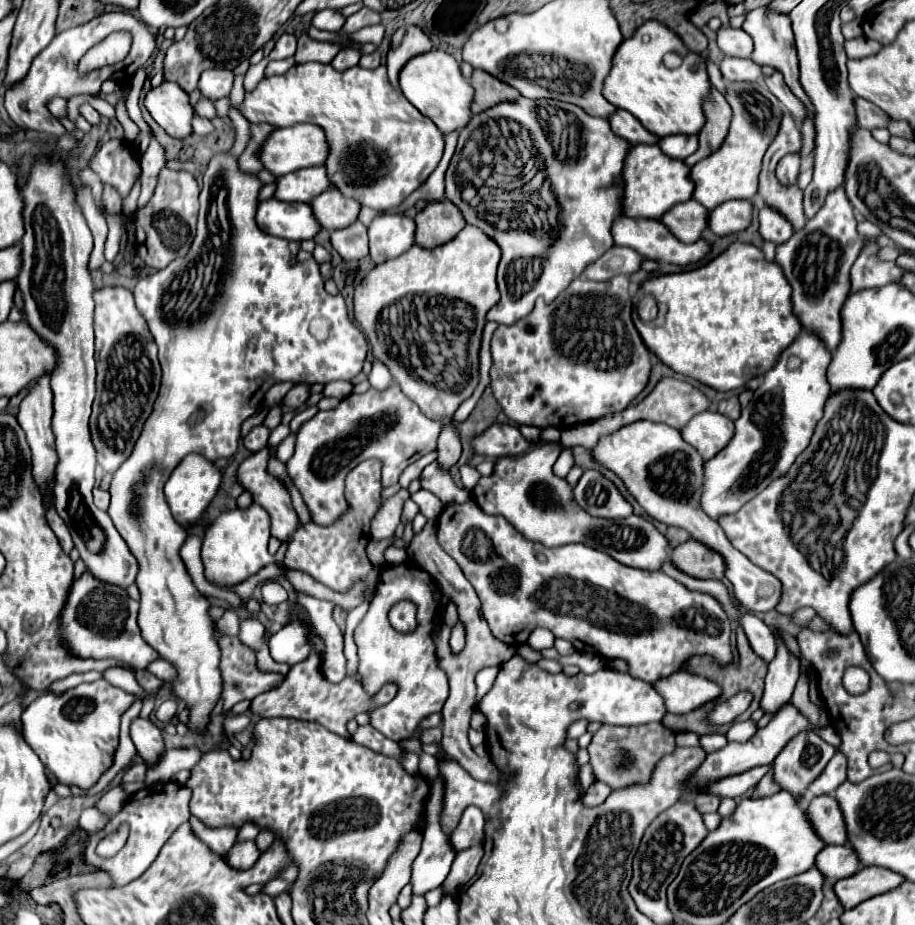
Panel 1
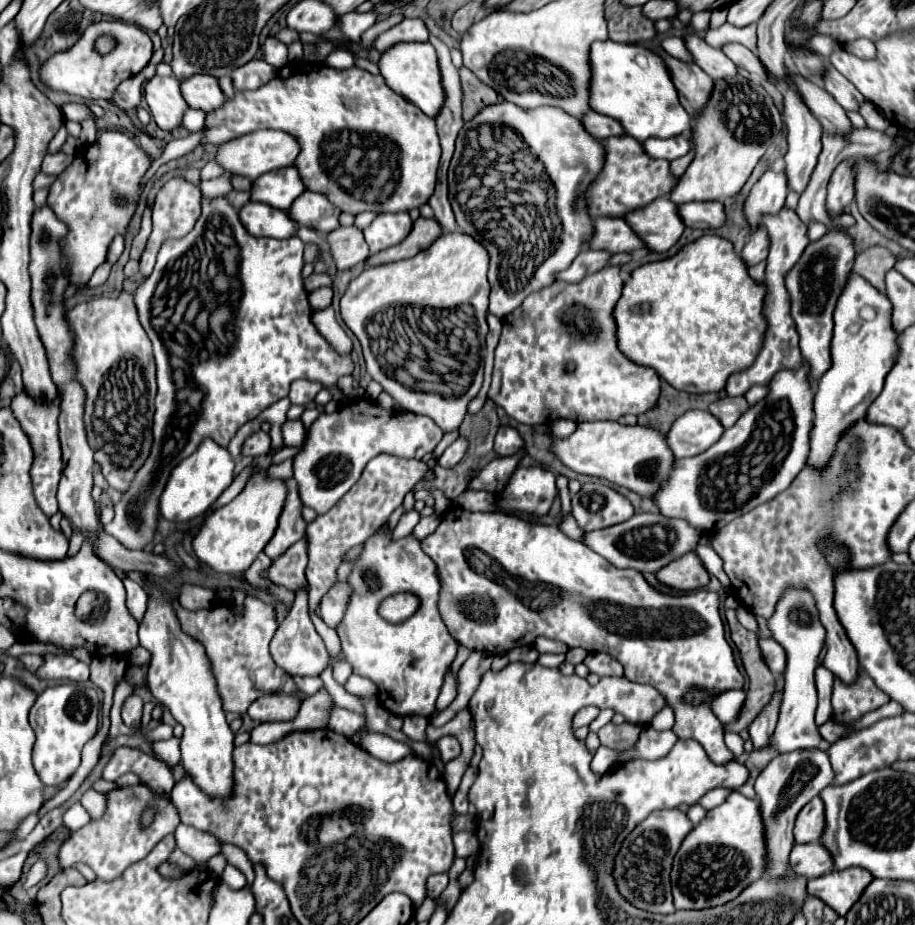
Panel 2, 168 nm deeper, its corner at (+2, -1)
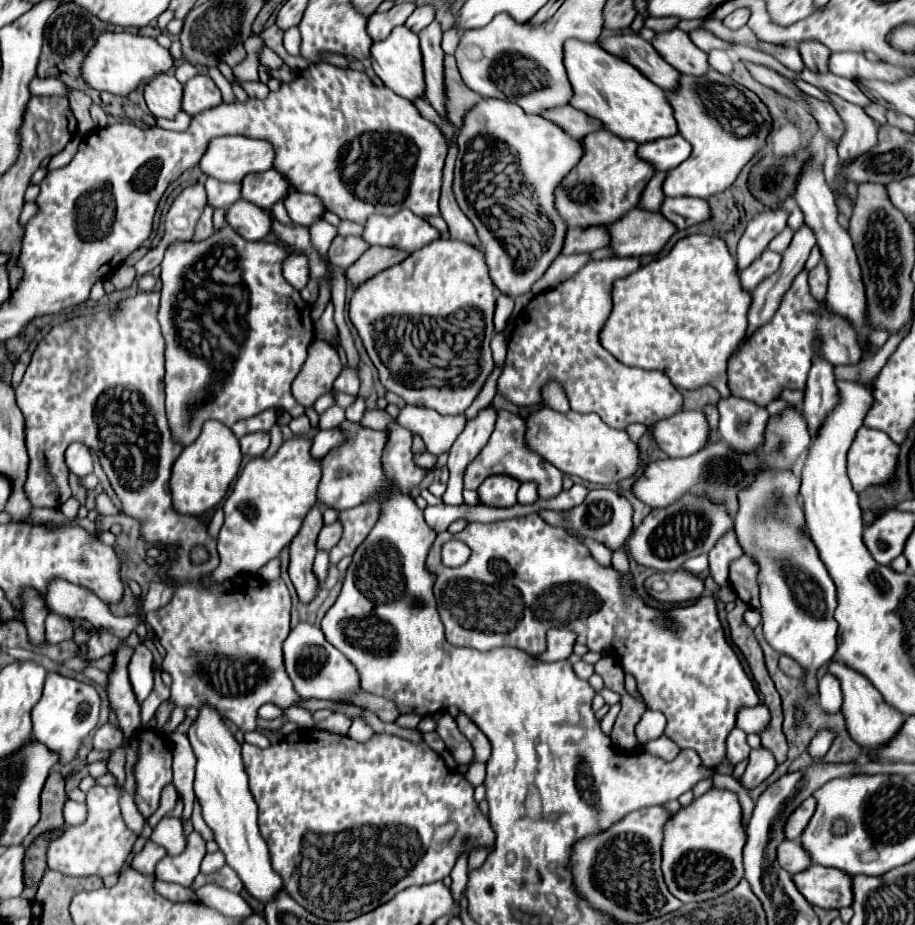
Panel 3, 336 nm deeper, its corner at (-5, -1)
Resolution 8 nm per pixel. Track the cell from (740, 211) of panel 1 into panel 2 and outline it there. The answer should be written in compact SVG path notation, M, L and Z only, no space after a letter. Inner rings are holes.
M693 201L677 207L677 213L685 227L693 229L715 229L723 223L723 203L719 201Z

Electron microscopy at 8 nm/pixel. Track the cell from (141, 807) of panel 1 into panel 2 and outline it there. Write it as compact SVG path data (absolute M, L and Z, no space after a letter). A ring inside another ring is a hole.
M143 785L117 787L113 791L107 791L105 797L107 797L107 809L103 817L91 819L85 827L71 833L71 837L59 849L59 863L61 867L75 867L77 863L85 863L97 873L99 879L111 881L119 877L131 863L143 859L155 847L155 843L159 843L159 839L163 839L165 835L173 833L181 821L171 801L155 801L157 805L155 821L147 829L143 829L141 813L151 803L151 793Z

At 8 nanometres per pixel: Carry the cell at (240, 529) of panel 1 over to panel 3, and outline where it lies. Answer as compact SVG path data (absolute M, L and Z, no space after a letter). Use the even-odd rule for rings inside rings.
M292 437L272 459L254 459L240 473L234 491L224 501L224 525L218 533L220 569L232 577L256 573L272 561L298 533L308 509L316 503L320 465L310 457L310 439Z

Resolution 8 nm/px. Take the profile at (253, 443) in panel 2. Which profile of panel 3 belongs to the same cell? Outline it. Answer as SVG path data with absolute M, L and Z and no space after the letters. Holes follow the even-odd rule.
M250 433L250 435L244 435L240 439L242 453L250 455L250 457L260 457L268 449L268 445L270 445L268 433Z

